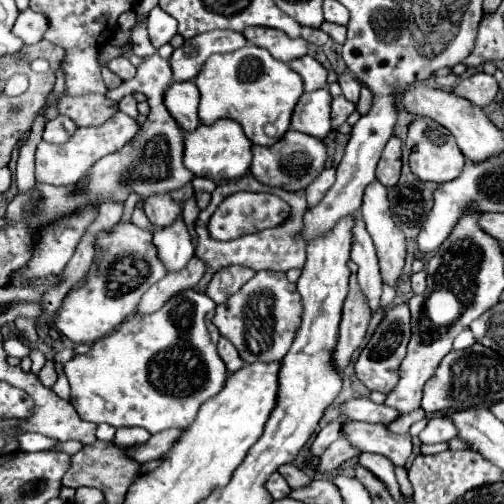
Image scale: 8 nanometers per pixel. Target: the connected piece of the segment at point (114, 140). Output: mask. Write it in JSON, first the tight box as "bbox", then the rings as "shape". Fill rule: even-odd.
{"bbox":[35,110,139,186],"shape":[[[117,110],[101,126],[77,128],[75,134],[69,138],[69,142],[61,144],[61,146],[53,146],[53,144],[41,142],[37,146],[37,156],[35,156],[35,178],[39,182],[47,182],[47,184],[55,184],[55,186],[79,182],[97,160],[101,160],[103,156],[107,156],[111,152],[121,150],[125,144],[131,142],[131,138],[137,132],[139,132],[139,124],[133,118],[129,118],[125,112]]]}

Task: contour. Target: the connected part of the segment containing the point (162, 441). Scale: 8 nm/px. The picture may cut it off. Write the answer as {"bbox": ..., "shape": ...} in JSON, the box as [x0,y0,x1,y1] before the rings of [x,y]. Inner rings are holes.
{"bbox":[129,430,183,464],"shape":[[[165,430],[165,432],[153,434],[145,444],[129,448],[129,456],[133,460],[137,460],[139,464],[157,460],[157,458],[165,456],[165,452],[169,452],[169,448],[173,448],[173,444],[181,438],[181,434],[183,434],[181,430]]]}

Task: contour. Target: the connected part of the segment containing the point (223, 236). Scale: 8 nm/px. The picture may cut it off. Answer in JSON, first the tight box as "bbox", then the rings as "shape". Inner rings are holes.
{"bbox":[209,192,291,240],"shape":[[[237,192],[227,196],[215,210],[209,220],[209,234],[217,240],[235,240],[245,234],[253,234],[257,230],[273,228],[283,222],[291,212],[291,206],[275,194],[251,194],[251,192]]]}

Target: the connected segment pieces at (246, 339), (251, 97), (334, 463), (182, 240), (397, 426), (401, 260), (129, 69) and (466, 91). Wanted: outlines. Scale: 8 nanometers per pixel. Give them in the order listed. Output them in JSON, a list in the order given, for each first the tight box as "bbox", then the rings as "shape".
[{"bbox":[213,272,303,362],"shape":[[[257,272],[241,292],[233,294],[227,304],[217,306],[217,316],[213,318],[213,324],[225,336],[239,352],[239,356],[245,362],[259,360],[259,352],[263,352],[259,346],[265,346],[265,362],[271,360],[283,360],[283,356],[289,352],[299,328],[301,328],[301,316],[303,316],[303,304],[301,296],[297,292],[297,286],[287,280],[283,272]]]},{"bbox":[195,44,303,146],"shape":[[[247,44],[229,54],[213,54],[203,64],[195,78],[201,92],[199,118],[203,124],[211,124],[219,118],[231,118],[241,124],[245,136],[253,144],[271,146],[289,128],[291,112],[303,94],[301,76],[289,68],[289,64],[275,60],[265,48]]]},{"bbox":[317,438,361,472],"shape":[[[339,438],[339,440],[335,440],[335,442],[323,452],[323,456],[321,456],[319,464],[317,464],[317,470],[319,470],[319,472],[333,470],[333,468],[337,468],[341,462],[345,462],[345,460],[349,460],[349,458],[355,458],[355,456],[359,456],[359,454],[361,454],[361,450],[355,448],[347,438]]]},{"bbox":[153,218,193,272],"shape":[[[179,218],[173,226],[155,232],[153,244],[157,248],[157,258],[161,260],[167,272],[179,272],[193,258],[191,238],[183,224],[183,218]]]},{"bbox":[387,408,425,434],"shape":[[[417,408],[415,412],[409,412],[409,414],[405,414],[405,416],[399,416],[399,418],[397,418],[393,424],[387,424],[387,428],[389,428],[391,432],[405,434],[405,432],[409,432],[409,426],[411,426],[413,422],[423,420],[423,418],[425,418],[425,410]]]},{"bbox":[361,180,405,290],"shape":[[[373,180],[373,184],[369,184],[369,188],[365,190],[363,196],[363,206],[361,206],[361,220],[367,226],[367,232],[373,238],[375,250],[377,250],[377,258],[379,258],[379,270],[381,270],[381,278],[387,286],[397,290],[399,284],[399,276],[403,272],[405,266],[405,236],[399,228],[395,228],[391,214],[389,214],[389,200],[387,200],[387,190],[379,180]]]},{"bbox":[109,56,136,80],"shape":[[[123,56],[123,58],[117,58],[117,60],[109,66],[109,70],[124,80],[132,79],[136,74],[136,67],[131,66],[131,62],[129,62],[125,56]]]},{"bbox":[455,72,499,108],"shape":[[[479,72],[479,74],[473,74],[469,78],[463,78],[457,86],[455,86],[455,94],[461,96],[461,98],[467,98],[469,102],[473,102],[475,106],[483,108],[487,106],[495,94],[497,94],[499,86],[497,86],[497,80],[485,72]]]}]

